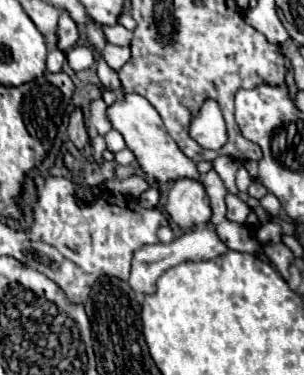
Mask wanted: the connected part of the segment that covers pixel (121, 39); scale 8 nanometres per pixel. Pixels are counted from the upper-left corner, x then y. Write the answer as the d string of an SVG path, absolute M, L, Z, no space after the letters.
M114 25L114 27L102 27L104 33L106 33L106 39L108 43L112 45L122 45L122 47L128 47L130 41L132 41L132 31L128 31L126 27L122 25Z

